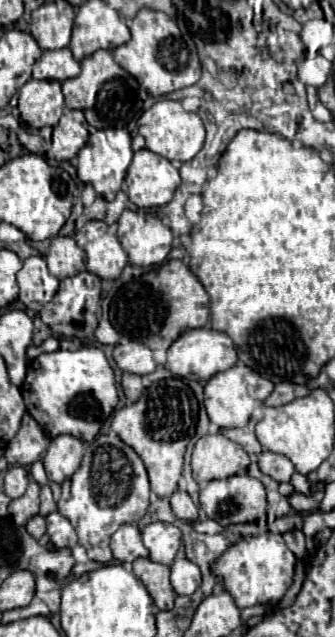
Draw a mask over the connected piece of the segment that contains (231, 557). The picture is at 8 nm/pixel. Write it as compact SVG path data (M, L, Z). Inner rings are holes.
M262 533L258 537L242 537L238 543L230 545L212 563L210 569L222 581L224 589L234 595L234 603L238 603L238 609L246 609L254 605L276 605L292 585L294 567L296 557L286 547L282 535Z

